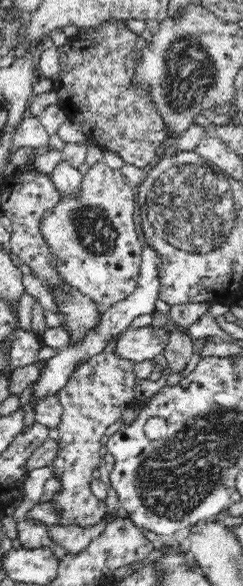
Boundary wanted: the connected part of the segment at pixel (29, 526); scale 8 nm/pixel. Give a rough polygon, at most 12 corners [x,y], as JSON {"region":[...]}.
{"region":[[42,521],[16,523],[21,548],[49,548],[59,560],[74,557],[49,537]]}

